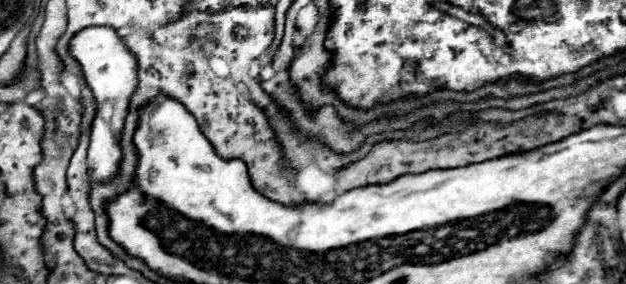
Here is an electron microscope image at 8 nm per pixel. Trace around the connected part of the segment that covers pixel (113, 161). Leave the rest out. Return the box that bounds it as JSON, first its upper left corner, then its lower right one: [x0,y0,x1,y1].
[71,26,139,182]

